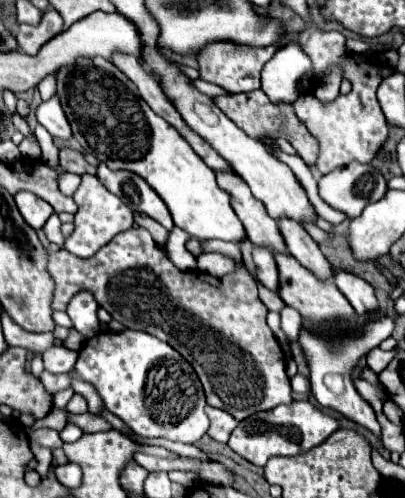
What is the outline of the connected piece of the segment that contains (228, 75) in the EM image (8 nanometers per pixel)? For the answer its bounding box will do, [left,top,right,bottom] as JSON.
[200,45,276,93]

